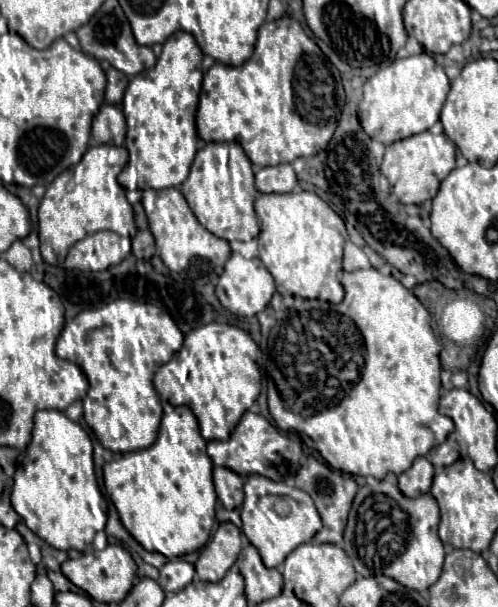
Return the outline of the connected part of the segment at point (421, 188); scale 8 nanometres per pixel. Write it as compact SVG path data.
M439 121L436 122L428 131L424 133L418 133L418 135L412 135L408 139L402 139L402 141L396 141L392 145L386 147L386 153L384 153L384 159L382 159L382 165L380 165L380 171L382 175L388 179L390 183L390 191L404 203L414 203L414 205L420 205L424 203L426 199L432 199L440 187L440 181L456 167L454 163L454 155L456 155L456 147L454 143L446 137L444 134L443 126Z

